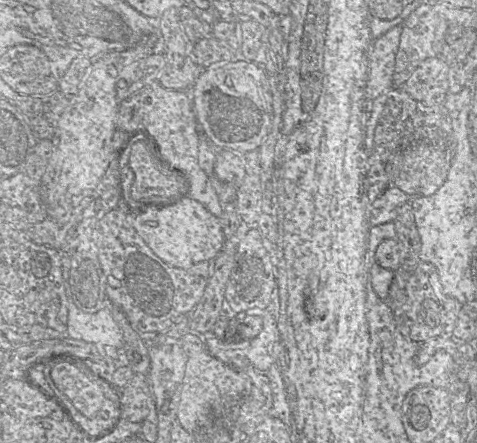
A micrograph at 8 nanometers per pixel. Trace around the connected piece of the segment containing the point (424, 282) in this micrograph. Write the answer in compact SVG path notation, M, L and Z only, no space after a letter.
M420 261L412 273L401 270L401 267L394 271L389 295L384 301L390 307L403 336L415 342L424 342L444 334L447 297L435 267L428 262Z

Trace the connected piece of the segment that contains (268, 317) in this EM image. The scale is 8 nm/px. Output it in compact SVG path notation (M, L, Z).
M275 287L270 304L262 311L263 327L260 333L252 339L236 340L221 340L212 334L203 334L202 337L209 353L234 369L256 369L260 372L267 372L273 364L276 364L281 352L278 332L279 312L279 292L278 288Z

